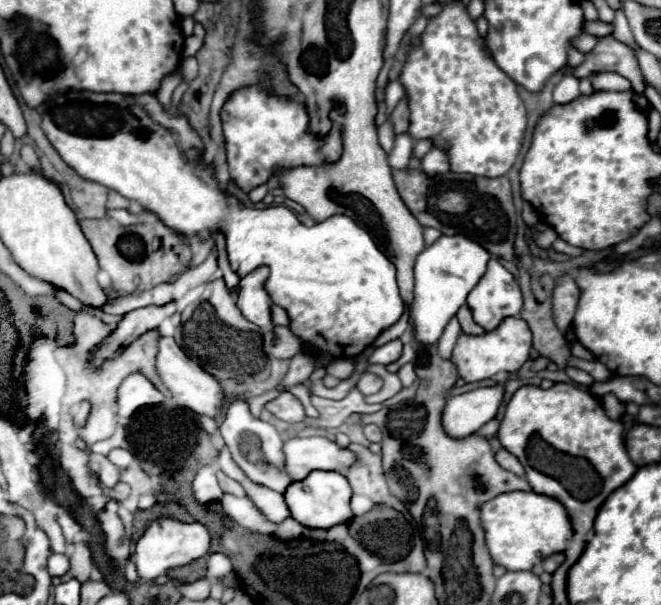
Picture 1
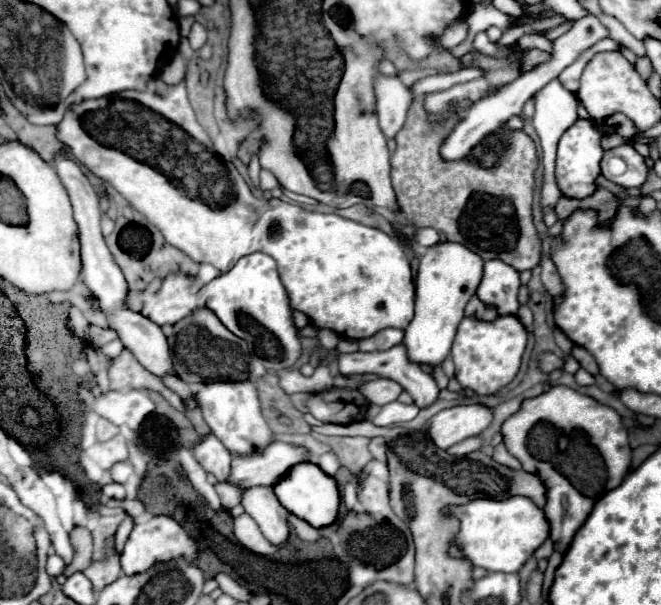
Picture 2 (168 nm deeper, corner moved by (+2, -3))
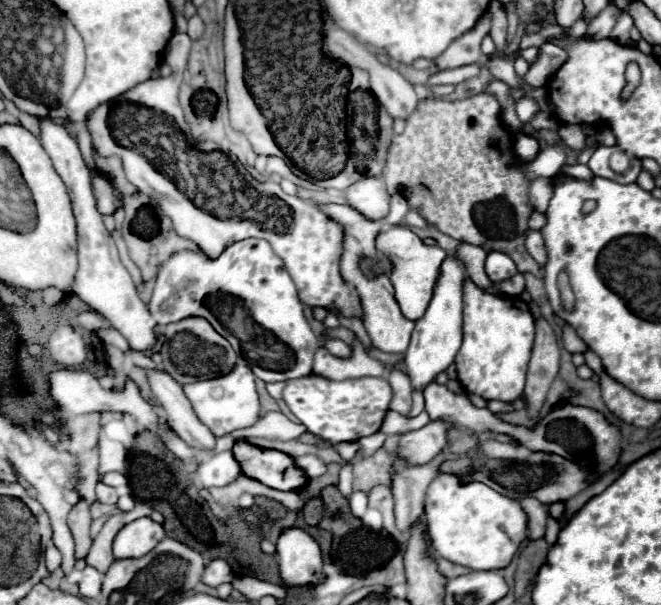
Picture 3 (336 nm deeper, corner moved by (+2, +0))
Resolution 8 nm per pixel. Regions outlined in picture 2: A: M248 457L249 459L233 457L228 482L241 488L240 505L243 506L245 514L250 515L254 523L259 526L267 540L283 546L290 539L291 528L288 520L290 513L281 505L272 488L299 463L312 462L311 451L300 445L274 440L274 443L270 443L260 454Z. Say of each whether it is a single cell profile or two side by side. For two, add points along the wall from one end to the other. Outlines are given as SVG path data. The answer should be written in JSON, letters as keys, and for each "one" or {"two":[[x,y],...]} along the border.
{"A":{"two":[[272,487],[268,485],[254,485],[241,489]]}}

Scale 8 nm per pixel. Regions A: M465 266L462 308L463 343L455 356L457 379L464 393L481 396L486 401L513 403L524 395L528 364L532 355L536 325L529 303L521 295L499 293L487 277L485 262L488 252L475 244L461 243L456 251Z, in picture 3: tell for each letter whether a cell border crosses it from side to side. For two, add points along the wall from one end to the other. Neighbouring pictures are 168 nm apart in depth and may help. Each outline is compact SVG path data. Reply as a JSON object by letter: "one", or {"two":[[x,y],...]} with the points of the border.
{"A":{"two":[[466,277],[470,277],[486,291],[499,294]]}}

